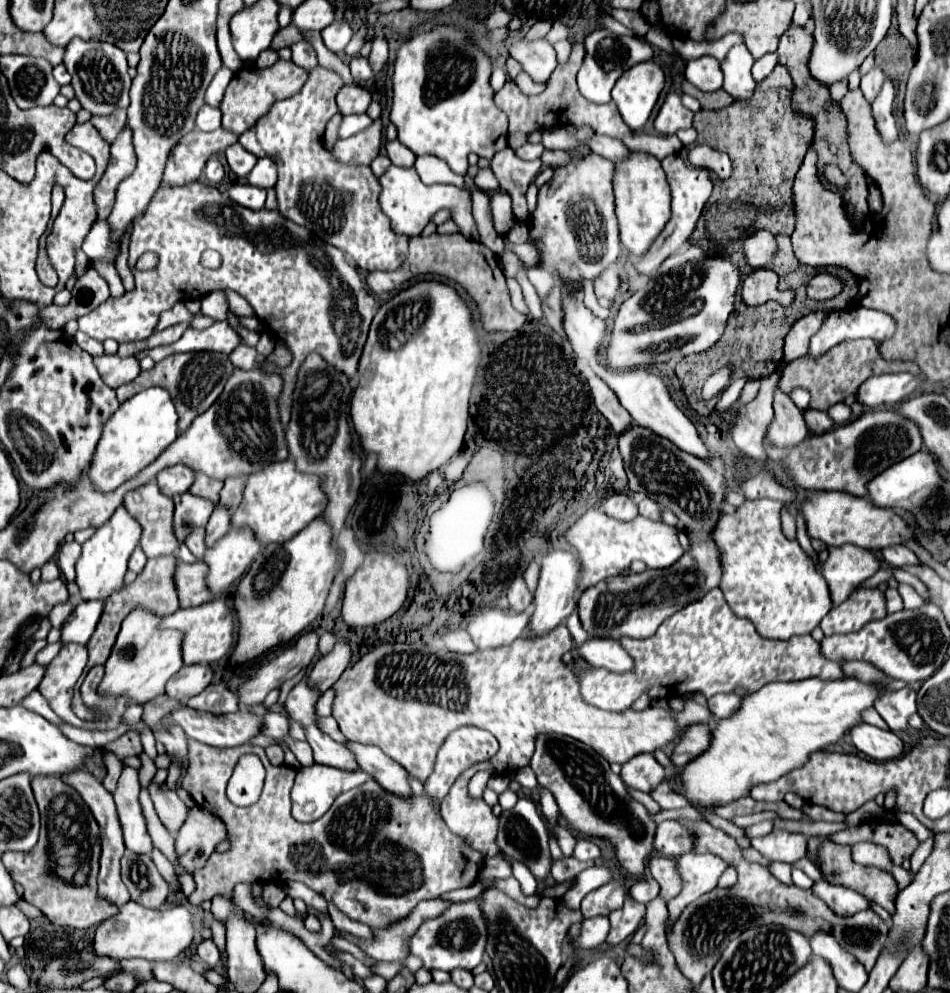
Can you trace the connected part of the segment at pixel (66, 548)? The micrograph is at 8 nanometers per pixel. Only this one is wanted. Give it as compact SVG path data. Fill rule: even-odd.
M66 542L58 550L58 568L62 570L62 576L66 580L74 580L74 564L80 558L80 544L78 542Z

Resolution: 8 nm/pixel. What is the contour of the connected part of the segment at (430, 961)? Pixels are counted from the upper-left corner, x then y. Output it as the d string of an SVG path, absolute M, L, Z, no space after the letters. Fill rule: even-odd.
M480 898L452 904L444 914L438 918L432 918L424 922L410 940L410 950L414 956L420 956L424 960L424 968L434 970L454 970L454 968L466 968L472 970L482 962L486 946L486 922L484 914L480 910Z

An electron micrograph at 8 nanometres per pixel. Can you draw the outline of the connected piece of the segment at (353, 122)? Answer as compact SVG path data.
M352 114L352 116L344 116L342 126L340 126L340 138L350 138L356 132L368 128L372 124L372 120L368 118L368 114Z

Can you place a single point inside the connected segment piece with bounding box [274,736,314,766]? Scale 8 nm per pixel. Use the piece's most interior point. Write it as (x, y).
(300, 749)

